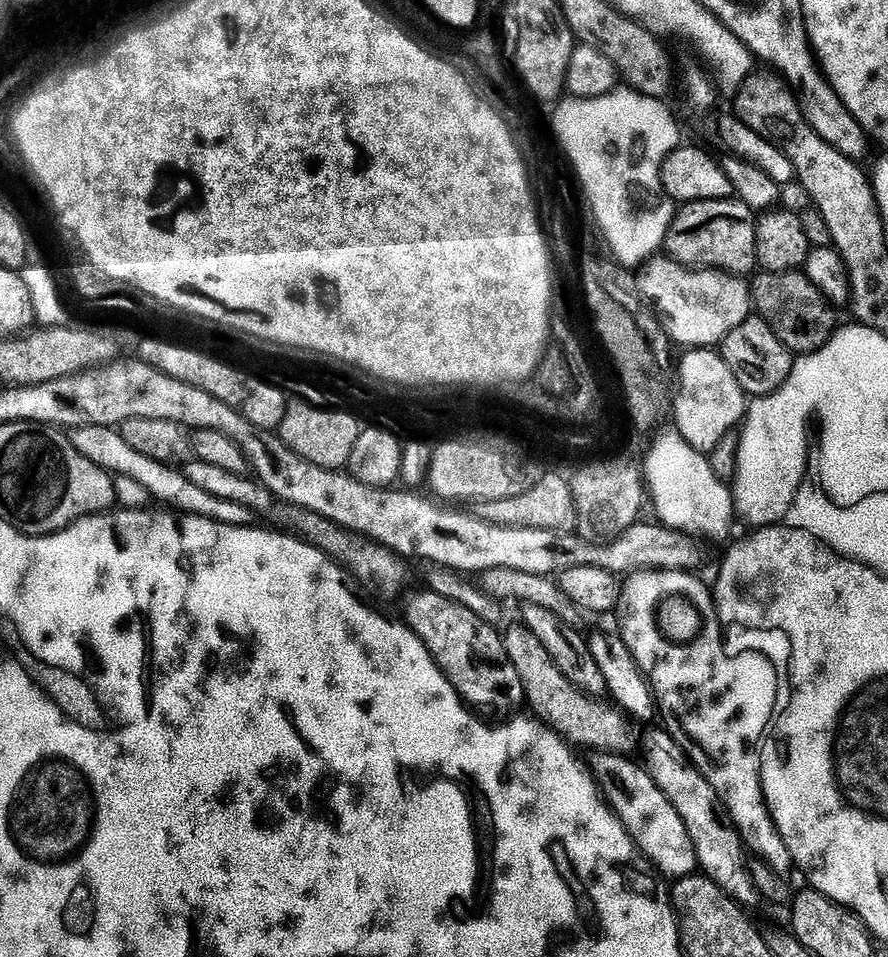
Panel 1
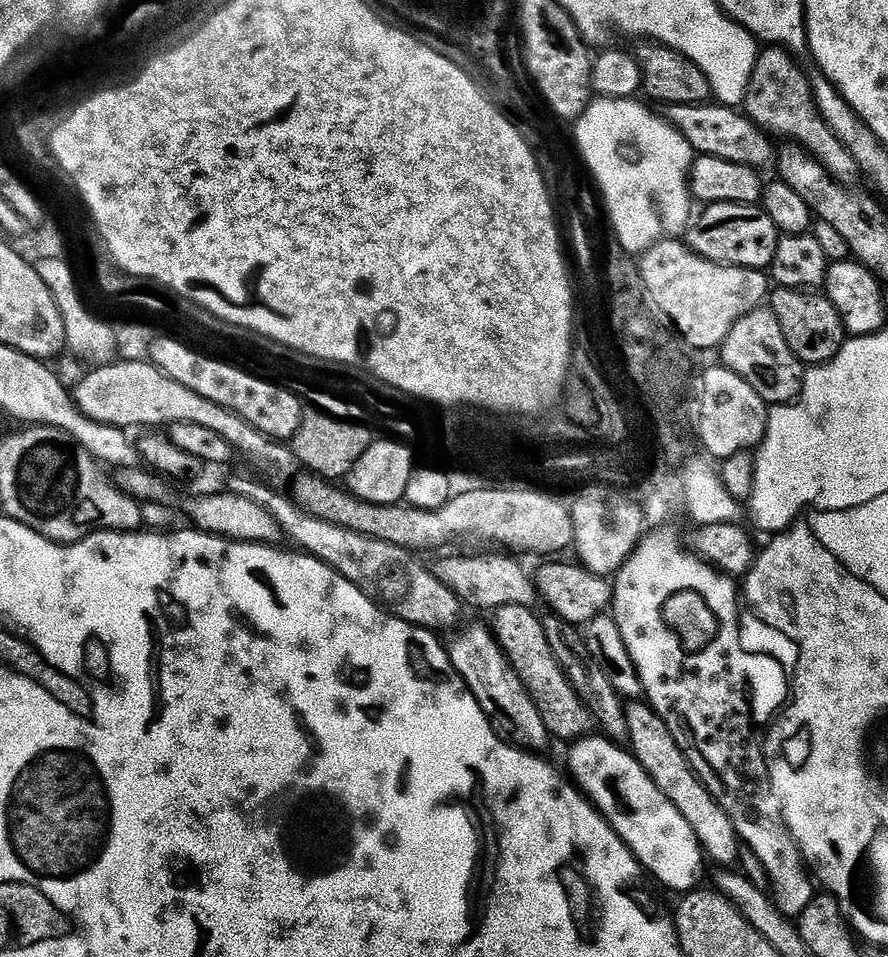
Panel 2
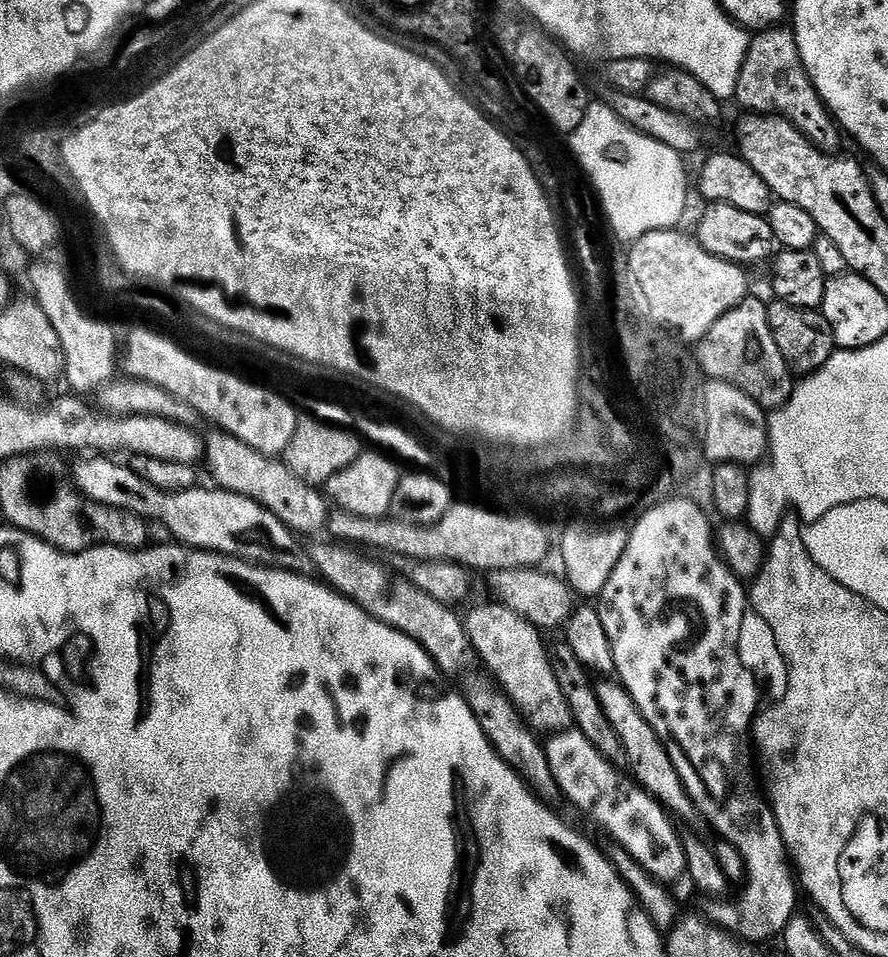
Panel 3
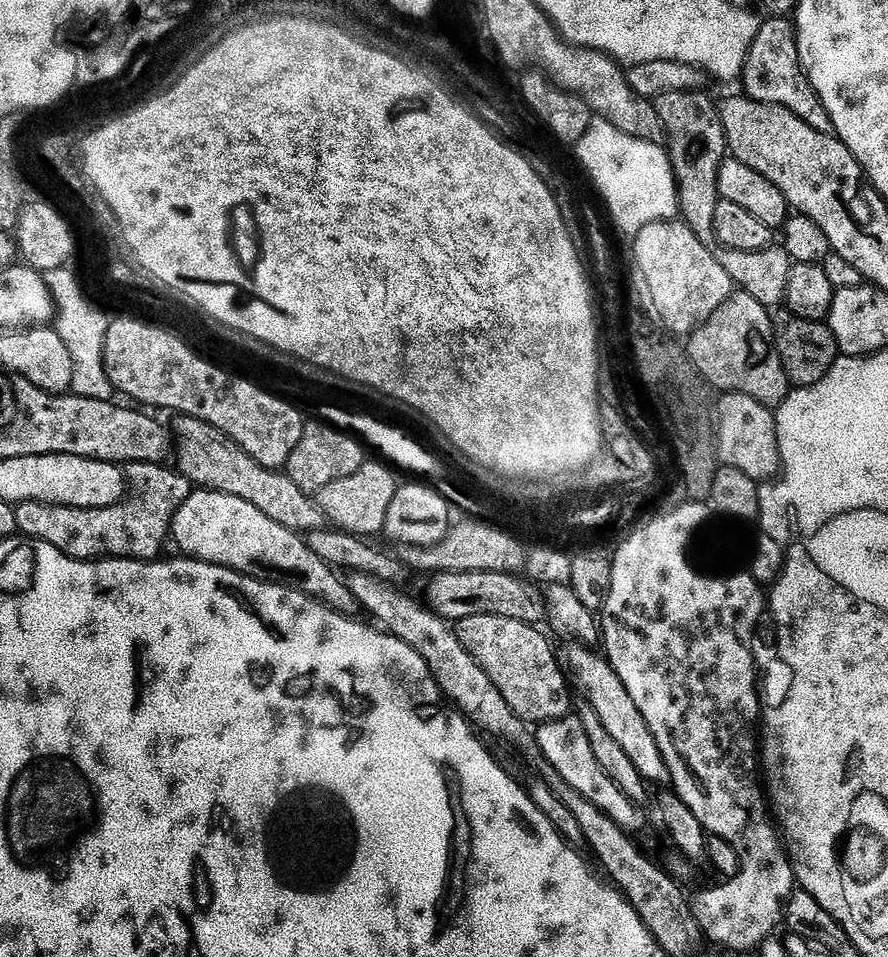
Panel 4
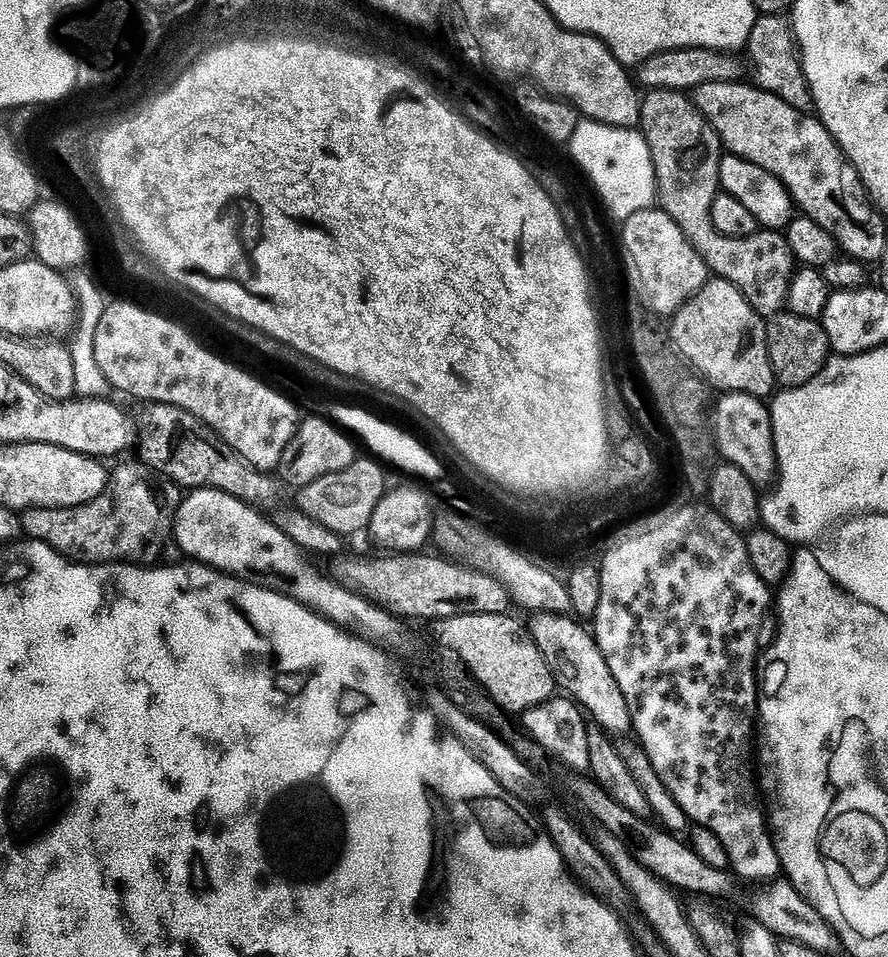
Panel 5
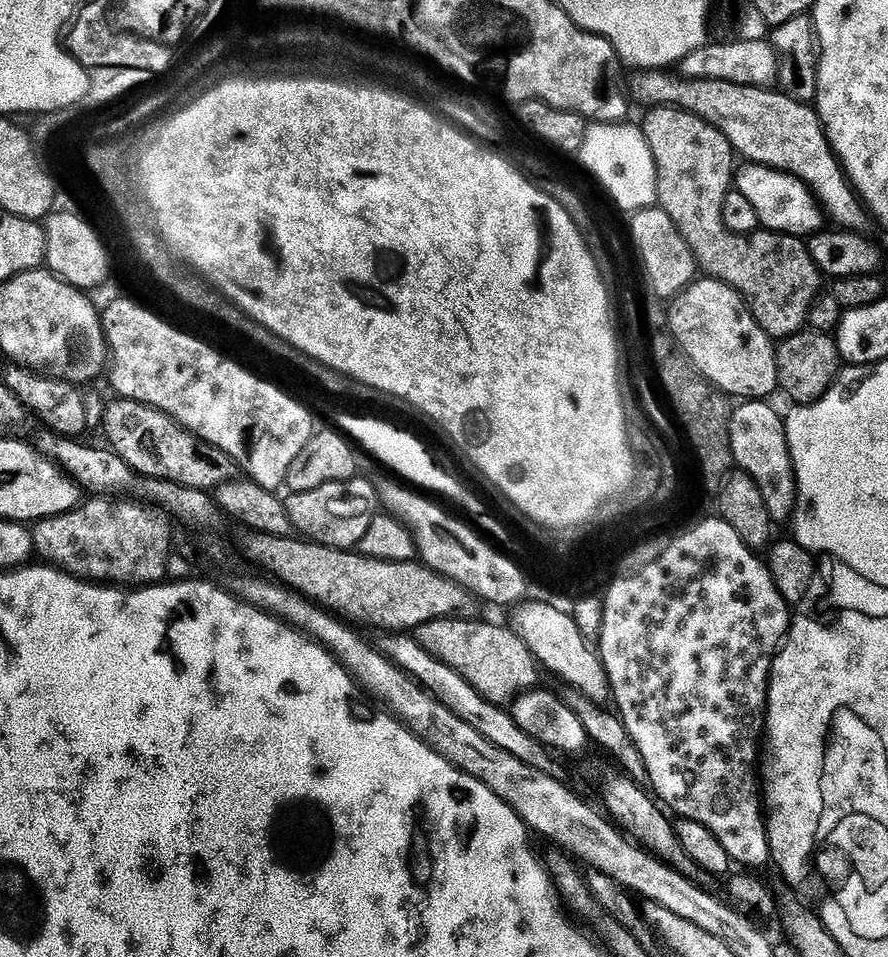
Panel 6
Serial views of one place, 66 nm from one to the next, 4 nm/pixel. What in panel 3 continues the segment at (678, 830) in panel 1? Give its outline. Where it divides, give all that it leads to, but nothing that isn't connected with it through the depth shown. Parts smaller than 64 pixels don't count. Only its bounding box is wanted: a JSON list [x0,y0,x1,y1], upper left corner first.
[546,730,687,884]

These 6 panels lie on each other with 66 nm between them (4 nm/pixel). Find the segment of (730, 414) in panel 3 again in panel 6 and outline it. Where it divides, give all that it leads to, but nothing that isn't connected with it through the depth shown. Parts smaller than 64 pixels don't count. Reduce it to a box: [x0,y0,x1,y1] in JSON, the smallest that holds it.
[729,400,796,522]

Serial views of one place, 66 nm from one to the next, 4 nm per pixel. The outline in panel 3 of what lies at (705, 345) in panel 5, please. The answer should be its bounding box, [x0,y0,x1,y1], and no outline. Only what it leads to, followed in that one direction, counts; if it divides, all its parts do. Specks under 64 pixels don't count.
[701,300,794,410]

